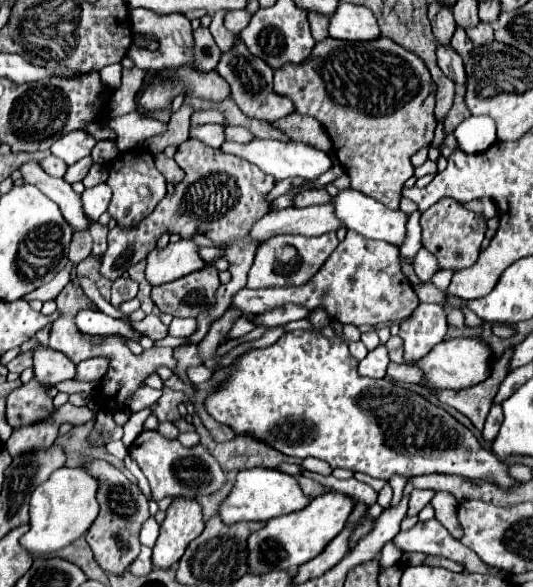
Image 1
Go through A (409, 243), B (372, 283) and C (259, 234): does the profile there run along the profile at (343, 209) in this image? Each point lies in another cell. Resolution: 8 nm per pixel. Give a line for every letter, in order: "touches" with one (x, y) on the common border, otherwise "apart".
A: touches (406, 231)
B: touches (373, 239)
C: touches (337, 215)

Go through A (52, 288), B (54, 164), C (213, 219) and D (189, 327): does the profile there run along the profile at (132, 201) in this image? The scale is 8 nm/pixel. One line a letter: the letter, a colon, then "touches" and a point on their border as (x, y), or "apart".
A: apart
B: apart
C: touches (143, 217)
D: apart

